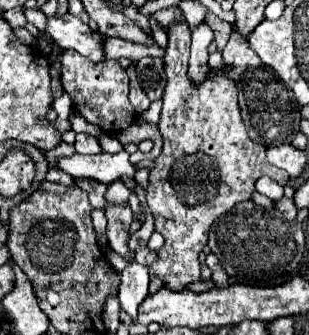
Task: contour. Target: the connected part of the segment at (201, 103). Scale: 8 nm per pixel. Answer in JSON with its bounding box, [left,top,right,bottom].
[147,24,289,290]

